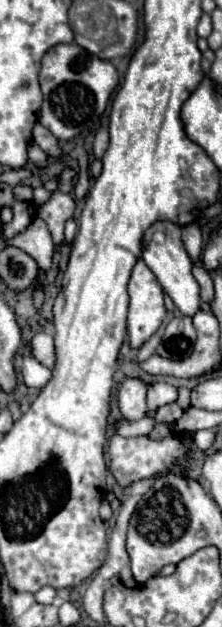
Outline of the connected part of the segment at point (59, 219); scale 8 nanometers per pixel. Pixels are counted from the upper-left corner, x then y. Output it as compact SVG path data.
M65 168L63 170L63 176L59 180L59 190L55 190L51 194L49 202L43 204L41 206L41 212L39 212L39 216L47 222L49 232L53 234L53 242L55 244L63 244L63 228L65 228L65 222L69 218L73 218L73 210L75 210L73 198L69 196L71 178L73 178L71 168Z

